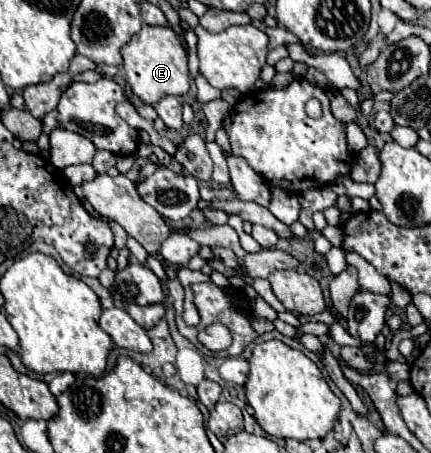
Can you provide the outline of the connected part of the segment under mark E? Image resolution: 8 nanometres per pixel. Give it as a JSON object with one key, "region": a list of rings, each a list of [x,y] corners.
{"region":[[[142,26],[142,30],[132,36],[132,40],[122,46],[122,76],[126,84],[132,88],[132,94],[138,96],[144,104],[156,104],[164,96],[182,96],[190,88],[190,74],[188,74],[188,58],[186,52],[176,40],[176,32],[172,28],[156,28],[156,26]]]}

